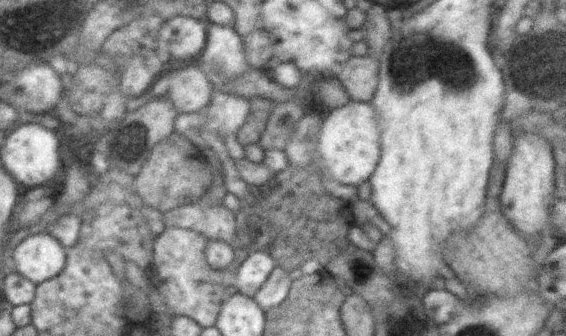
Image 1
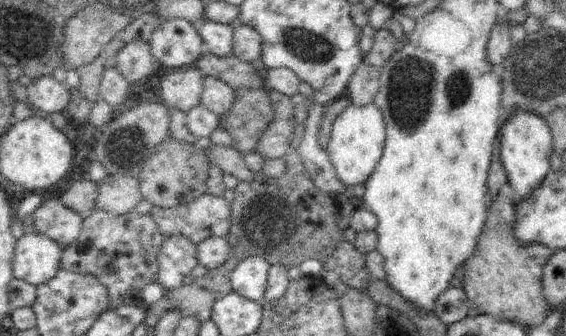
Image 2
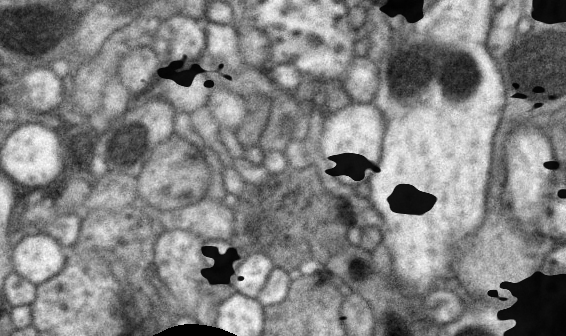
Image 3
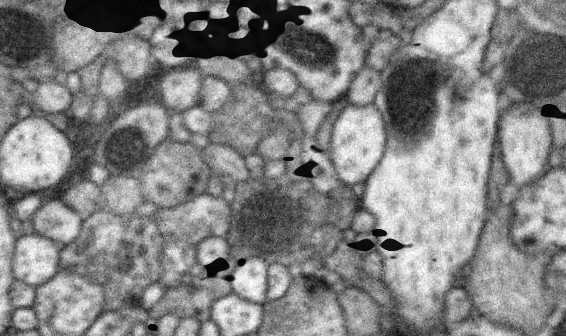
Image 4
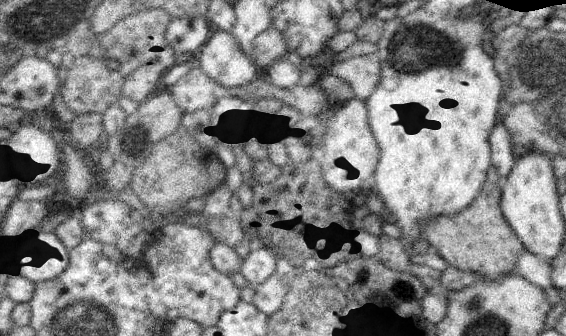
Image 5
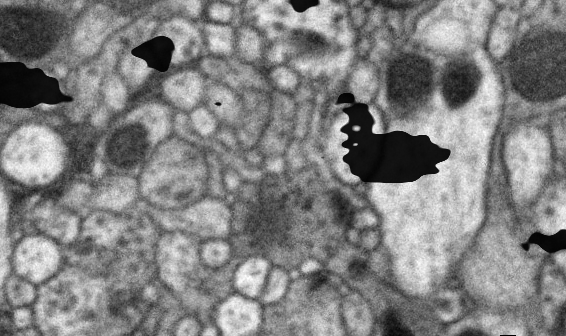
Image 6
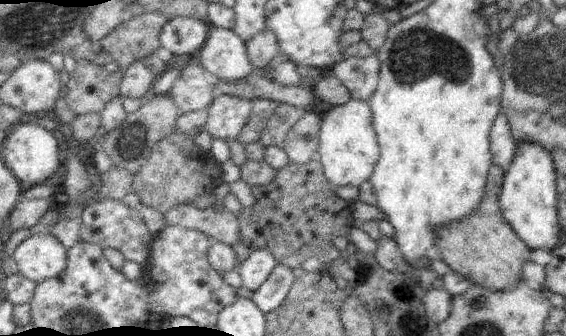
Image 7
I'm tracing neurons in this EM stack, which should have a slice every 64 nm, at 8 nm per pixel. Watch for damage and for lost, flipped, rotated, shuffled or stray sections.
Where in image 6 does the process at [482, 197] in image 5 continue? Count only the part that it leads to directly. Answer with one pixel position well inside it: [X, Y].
[501, 273]

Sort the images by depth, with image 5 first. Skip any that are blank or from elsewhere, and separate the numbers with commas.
5, 7, 1, 3, 6, 2, 4

